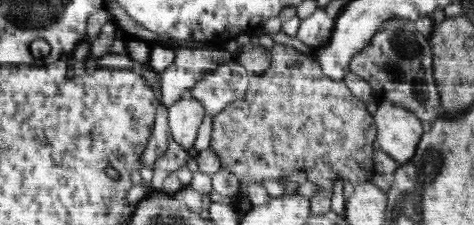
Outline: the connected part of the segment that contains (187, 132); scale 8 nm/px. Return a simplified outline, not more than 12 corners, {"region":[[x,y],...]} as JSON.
{"region":[[188,95],[167,111],[169,134],[188,151],[205,115]]}

